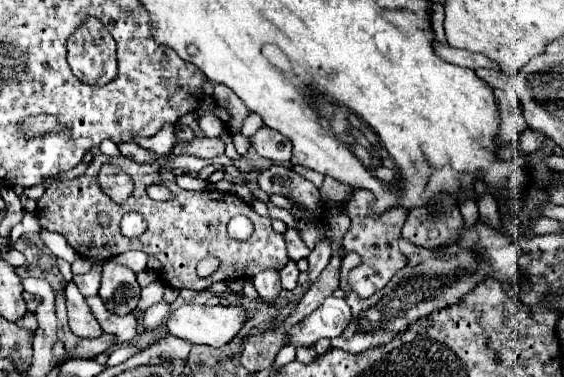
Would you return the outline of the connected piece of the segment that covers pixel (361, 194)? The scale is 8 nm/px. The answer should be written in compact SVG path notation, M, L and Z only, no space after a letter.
M355 190L349 198L349 202L343 206L343 214L351 218L351 226L347 234L343 236L343 250L345 252L357 252L363 260L359 268L355 268L353 274L349 274L349 286L353 292L357 292L361 298L373 296L377 290L381 290L399 270L407 266L405 254L399 250L399 238L401 238L401 228L407 218L407 212L401 208L389 210L381 216L373 216L369 212L369 204L373 202L373 194L367 190Z

